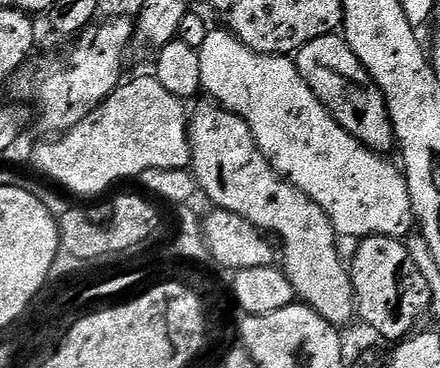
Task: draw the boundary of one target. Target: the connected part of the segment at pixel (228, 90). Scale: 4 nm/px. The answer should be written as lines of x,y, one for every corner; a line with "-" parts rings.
209,31
206,42
198,49
201,58
201,89
206,93
209,92
211,99
219,103
221,108
227,112
233,112
235,116
240,116
250,126
250,130
254,134
256,144
262,150
262,154
272,163
272,167
280,173
284,179
290,181
295,188
302,190
302,194
306,194
314,202
318,202
318,206
322,206
322,210
330,218
330,222
334,226
337,237
356,236
355,238
363,238
366,236
395,236
397,238
407,237
407,232
411,230
412,224
414,228
414,213
412,210
412,199
410,198
410,190
408,189
408,180
404,176
403,171
399,167
396,168
381,153
372,151
362,142
358,142
346,130
342,130
342,126
338,126
338,122
326,110
326,106
322,106
322,102
318,102
318,98
314,94
314,90
310,90
310,86
306,86
306,82
302,82
302,74
298,74
295,59
286,56
267,56
261,52
248,48
241,40
237,40
231,31
224,32

